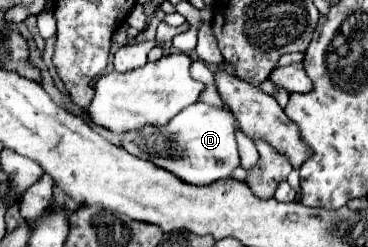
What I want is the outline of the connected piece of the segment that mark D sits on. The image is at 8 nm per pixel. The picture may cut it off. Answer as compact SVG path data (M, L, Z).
M196 102L176 114L166 126L146 126L140 132L128 132L122 136L122 148L136 154L142 160L152 160L156 166L172 172L190 184L210 184L222 178L230 178L240 166L236 148L238 120L228 106L210 106Z

